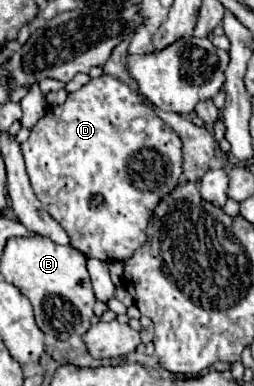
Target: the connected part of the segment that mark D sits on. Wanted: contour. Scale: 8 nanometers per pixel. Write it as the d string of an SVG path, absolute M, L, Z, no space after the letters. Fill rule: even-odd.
M102 74L80 90L68 94L62 106L48 108L30 130L30 138L22 144L22 154L32 190L44 210L60 222L76 250L86 258L98 258L104 262L128 260L146 242L146 228L154 208L178 186L184 162L180 136L168 128L148 104L144 104L136 90L108 74ZM134 118L146 120L142 132L130 130L128 124Z

